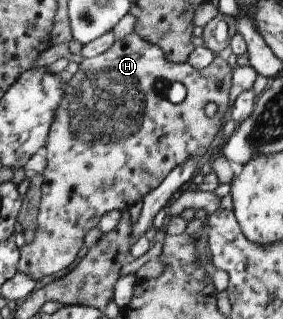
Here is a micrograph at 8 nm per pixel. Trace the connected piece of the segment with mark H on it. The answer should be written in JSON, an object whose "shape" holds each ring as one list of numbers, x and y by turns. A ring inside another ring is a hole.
{"shape":[[137,32,127,35,123,39,118,39,105,53,98,55,94,58,87,58,79,64,78,70,72,75,68,81,68,86,64,95,64,100,61,102,56,121,53,122,52,131,49,132,46,154,48,157,48,166,44,173,45,183,42,187,42,202,40,205,40,212,38,215,38,228,37,235,31,244,25,243,21,247,21,259,19,264,19,271,31,274,36,280,43,279,47,275,55,275,63,269,67,269,79,255,79,251,83,249,85,237,89,233,89,229,97,229,101,223,101,215,109,213,111,209,117,209,125,212,129,207,133,207,137,201,143,201,144,197,151,193,155,188,159,188,165,178,175,169,178,165,185,163,192,156,202,155,213,137,217,135,217,131,222,127,223,113,227,111,227,103,229,103,228,91,231,82,231,68,225,60,219,56,214,58,203,69,193,67,188,61,183,63,175,63,168,59,164,49,160,45,147,41,142,38],[181,82,186,88,186,97,178,104,171,103,165,95,165,90,169,88,172,83],[207,103,215,103,216,111,213,117,207,117,203,112,203,107]]}

